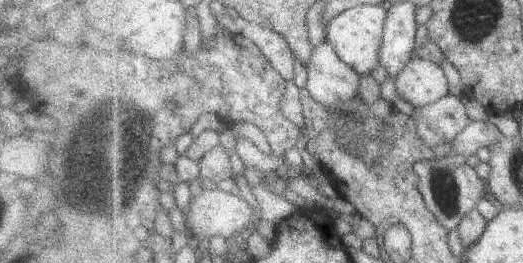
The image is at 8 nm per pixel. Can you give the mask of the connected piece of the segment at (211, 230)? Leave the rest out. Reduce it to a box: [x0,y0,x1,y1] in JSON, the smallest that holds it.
[187,190,264,240]

